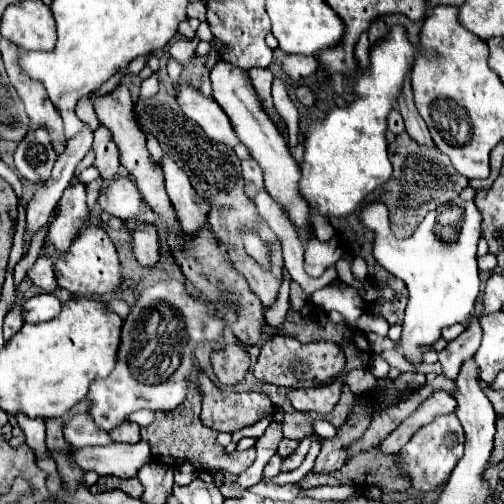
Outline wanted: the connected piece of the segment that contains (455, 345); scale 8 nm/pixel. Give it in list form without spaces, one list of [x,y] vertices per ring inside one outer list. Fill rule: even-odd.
[[[470,321],[470,325],[466,327],[466,331],[456,337],[454,341],[448,343],[446,349],[440,351],[440,363],[444,369],[444,375],[450,379],[458,377],[460,365],[472,357],[472,353],[476,353],[476,349],[480,347],[480,339],[482,339],[482,329],[478,321]]]

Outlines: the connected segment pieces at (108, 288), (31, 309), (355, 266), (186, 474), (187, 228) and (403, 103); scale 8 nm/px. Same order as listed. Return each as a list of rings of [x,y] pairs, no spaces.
[[[90,225],[86,227],[70,245],[70,249],[54,259],[54,273],[60,287],[70,291],[72,295],[106,295],[114,293],[122,285],[122,265],[116,251],[116,245],[108,237],[108,233],[102,227]]]
[[[42,293],[24,303],[24,321],[38,323],[38,321],[52,321],[60,315],[64,303],[54,293]]]
[[[356,257],[353,260],[351,271],[356,280],[365,281],[368,278],[368,266],[362,257]]]
[[[184,463],[180,469],[174,471],[174,483],[176,485],[188,485],[196,477],[196,469],[190,463]]]
[[[170,155],[162,157],[162,171],[164,171],[165,187],[176,213],[182,225],[182,231],[186,235],[192,235],[196,227],[206,223],[208,205],[200,201],[196,189],[192,189],[192,183],[188,181],[188,175],[172,161]]]
[[[404,85],[404,93],[400,95],[400,101],[398,101],[398,111],[406,123],[406,133],[420,145],[420,147],[428,147],[428,149],[436,149],[432,137],[430,137],[430,131],[424,123],[424,119],[418,115],[416,107],[414,107],[414,101],[412,101],[412,89],[410,85]]]

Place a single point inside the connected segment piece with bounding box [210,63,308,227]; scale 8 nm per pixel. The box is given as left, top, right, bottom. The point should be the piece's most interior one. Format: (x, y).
(232, 89)

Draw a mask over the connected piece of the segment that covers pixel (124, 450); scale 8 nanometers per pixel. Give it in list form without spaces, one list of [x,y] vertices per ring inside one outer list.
[[[148,441],[138,443],[110,443],[106,447],[84,447],[68,451],[80,461],[86,471],[96,471],[98,475],[114,475],[120,479],[136,477],[140,467],[152,461],[152,447]]]

